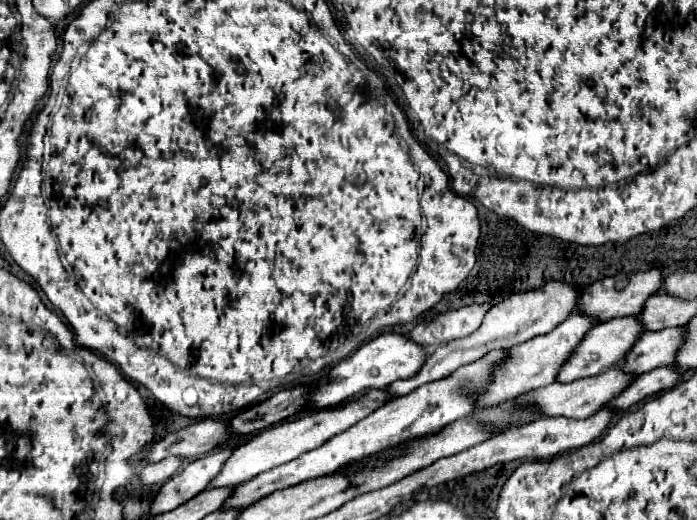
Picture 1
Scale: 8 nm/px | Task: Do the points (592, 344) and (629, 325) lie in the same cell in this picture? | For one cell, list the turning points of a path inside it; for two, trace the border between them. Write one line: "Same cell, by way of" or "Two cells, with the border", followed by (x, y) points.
Same cell, by way of (601, 334)

